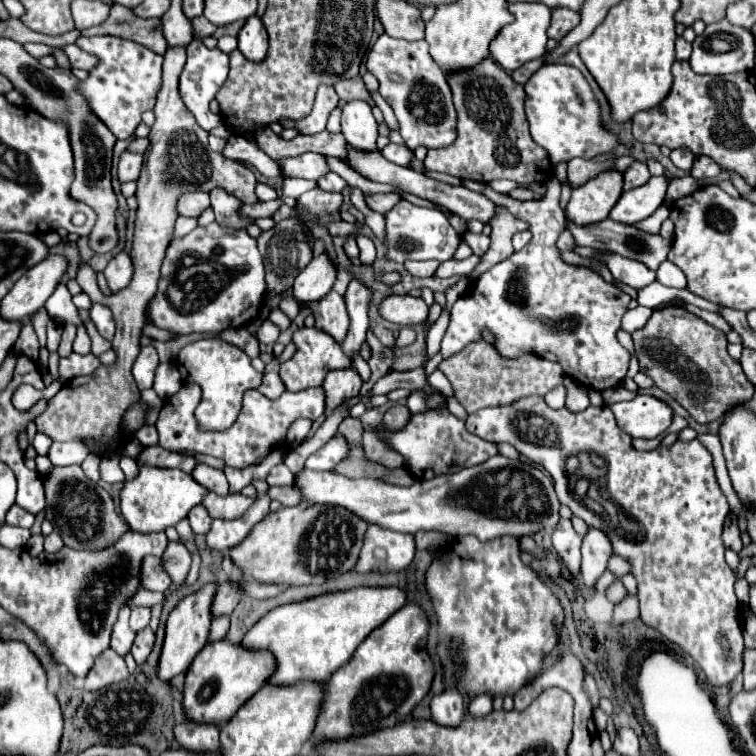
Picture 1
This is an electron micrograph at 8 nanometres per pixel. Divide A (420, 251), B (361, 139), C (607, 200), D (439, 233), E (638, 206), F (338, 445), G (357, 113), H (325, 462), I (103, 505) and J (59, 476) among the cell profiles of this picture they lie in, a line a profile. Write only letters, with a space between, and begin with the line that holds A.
A D
B G
C
E
F H
I J

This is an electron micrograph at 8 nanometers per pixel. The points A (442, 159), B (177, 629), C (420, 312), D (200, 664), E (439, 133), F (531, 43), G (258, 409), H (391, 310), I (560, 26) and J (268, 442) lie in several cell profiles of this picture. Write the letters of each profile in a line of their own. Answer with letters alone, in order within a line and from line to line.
A
B
C H
D
E
F
G J
I

